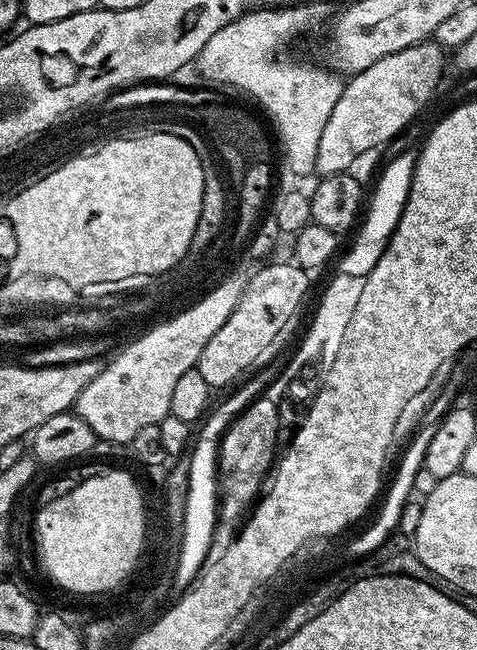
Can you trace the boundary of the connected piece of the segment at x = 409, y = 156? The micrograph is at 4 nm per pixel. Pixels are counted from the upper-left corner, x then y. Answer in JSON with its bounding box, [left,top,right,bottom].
[336,149,417,279]

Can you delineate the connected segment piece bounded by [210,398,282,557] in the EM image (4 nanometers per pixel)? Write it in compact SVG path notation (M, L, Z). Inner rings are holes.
M264 399L253 400L228 425L228 430L220 441L218 449L218 519L210 549L213 557L221 556L234 543L234 533L237 531L246 509L261 495L278 456L276 439L282 435L280 409L277 401Z

